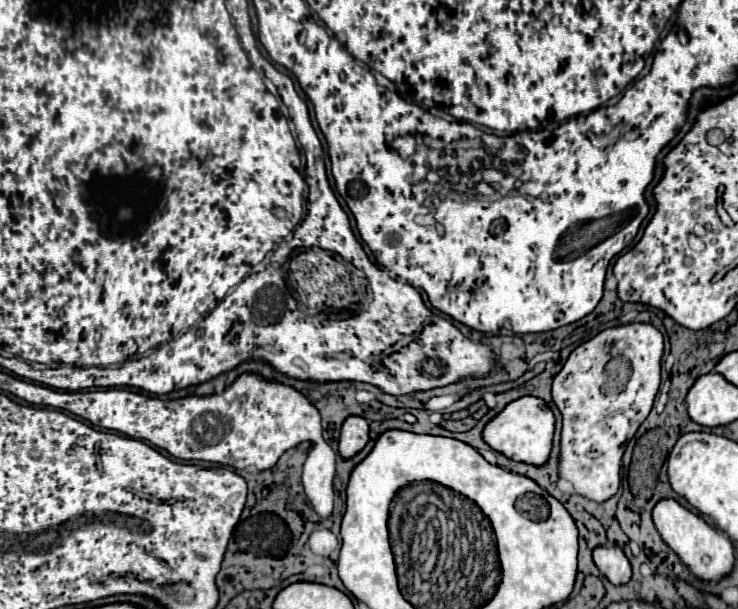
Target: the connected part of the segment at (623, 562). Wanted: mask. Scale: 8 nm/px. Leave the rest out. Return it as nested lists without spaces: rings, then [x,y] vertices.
[[[598,546],[592,552],[598,570],[612,584],[628,584],[632,578],[632,566],[622,548],[618,546]]]

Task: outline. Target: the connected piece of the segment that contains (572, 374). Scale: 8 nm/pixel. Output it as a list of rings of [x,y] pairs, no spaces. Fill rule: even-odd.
[[[632,322],[606,328],[594,338],[582,342],[554,376],[552,400],[562,414],[558,472],[562,478],[572,482],[576,494],[594,502],[604,502],[618,492],[620,462],[626,442],[636,434],[638,426],[652,410],[652,402],[660,388],[662,352],[664,338],[660,330],[652,324]],[[618,352],[628,356],[632,376],[622,392],[606,396],[600,390],[604,384],[604,366]]]

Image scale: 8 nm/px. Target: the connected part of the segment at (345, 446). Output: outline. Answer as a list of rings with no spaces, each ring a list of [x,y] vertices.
[[[348,416],[340,432],[340,454],[342,458],[352,458],[368,442],[368,420],[362,416]]]

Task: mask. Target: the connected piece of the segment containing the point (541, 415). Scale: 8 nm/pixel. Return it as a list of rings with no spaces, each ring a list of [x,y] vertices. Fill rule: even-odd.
[[[520,396],[506,404],[486,426],[484,426],[484,442],[494,450],[506,454],[512,460],[528,462],[528,464],[544,464],[548,460],[554,436],[554,414],[546,406],[542,398],[536,396]]]

